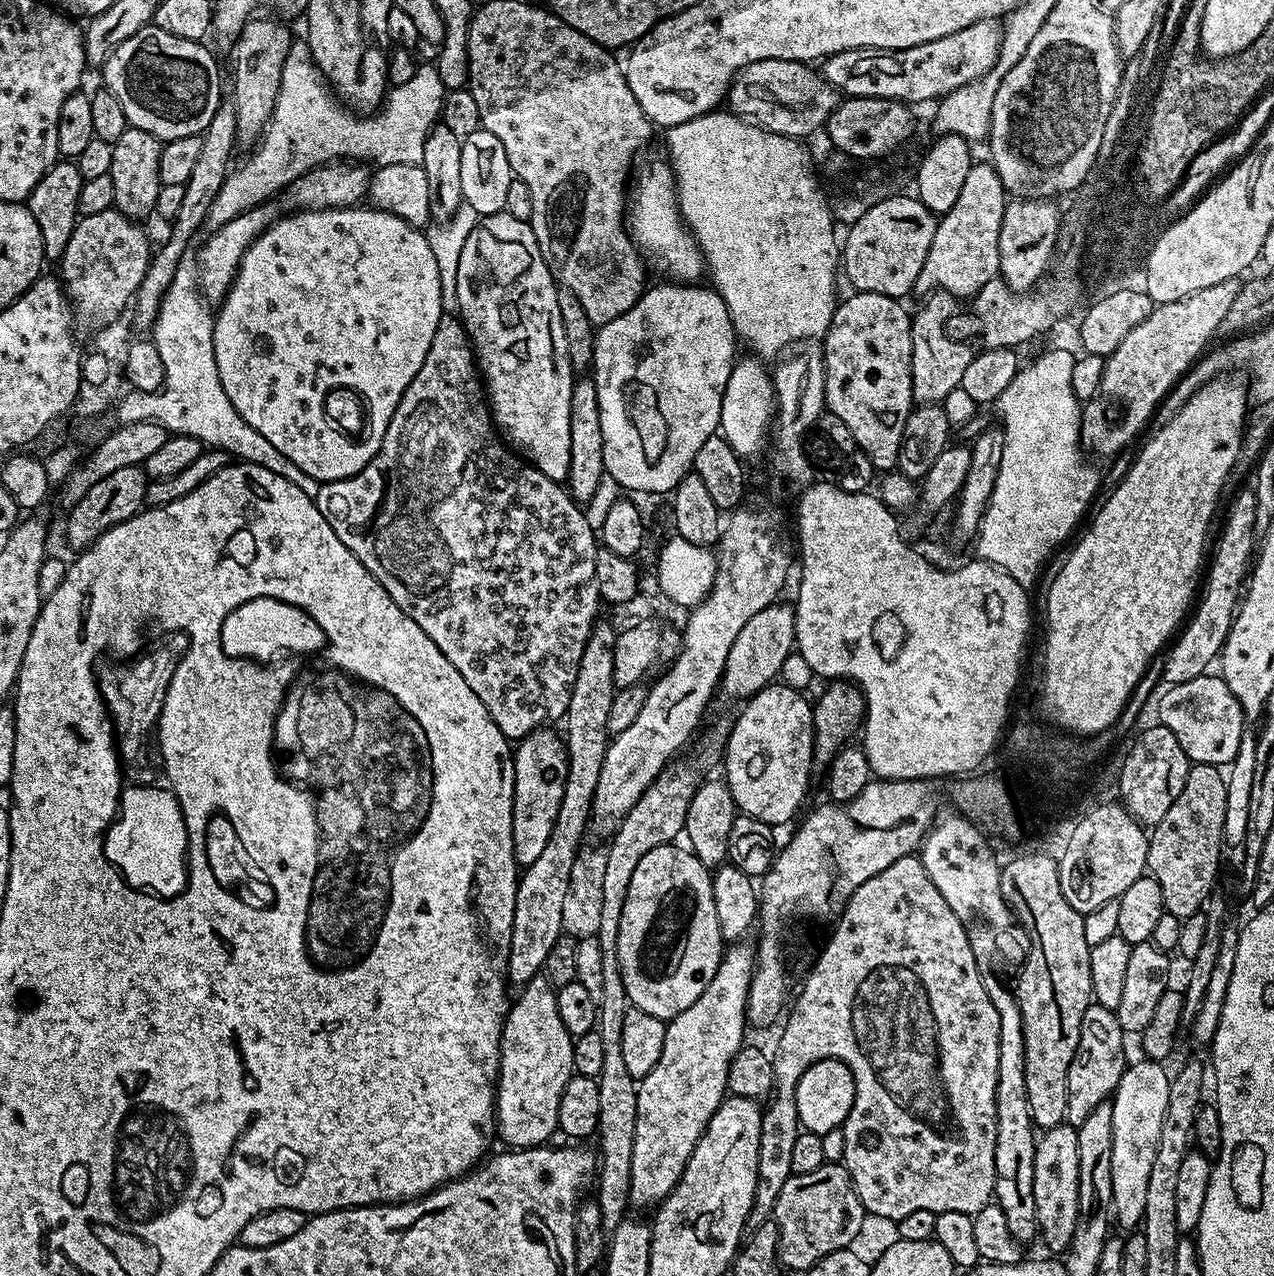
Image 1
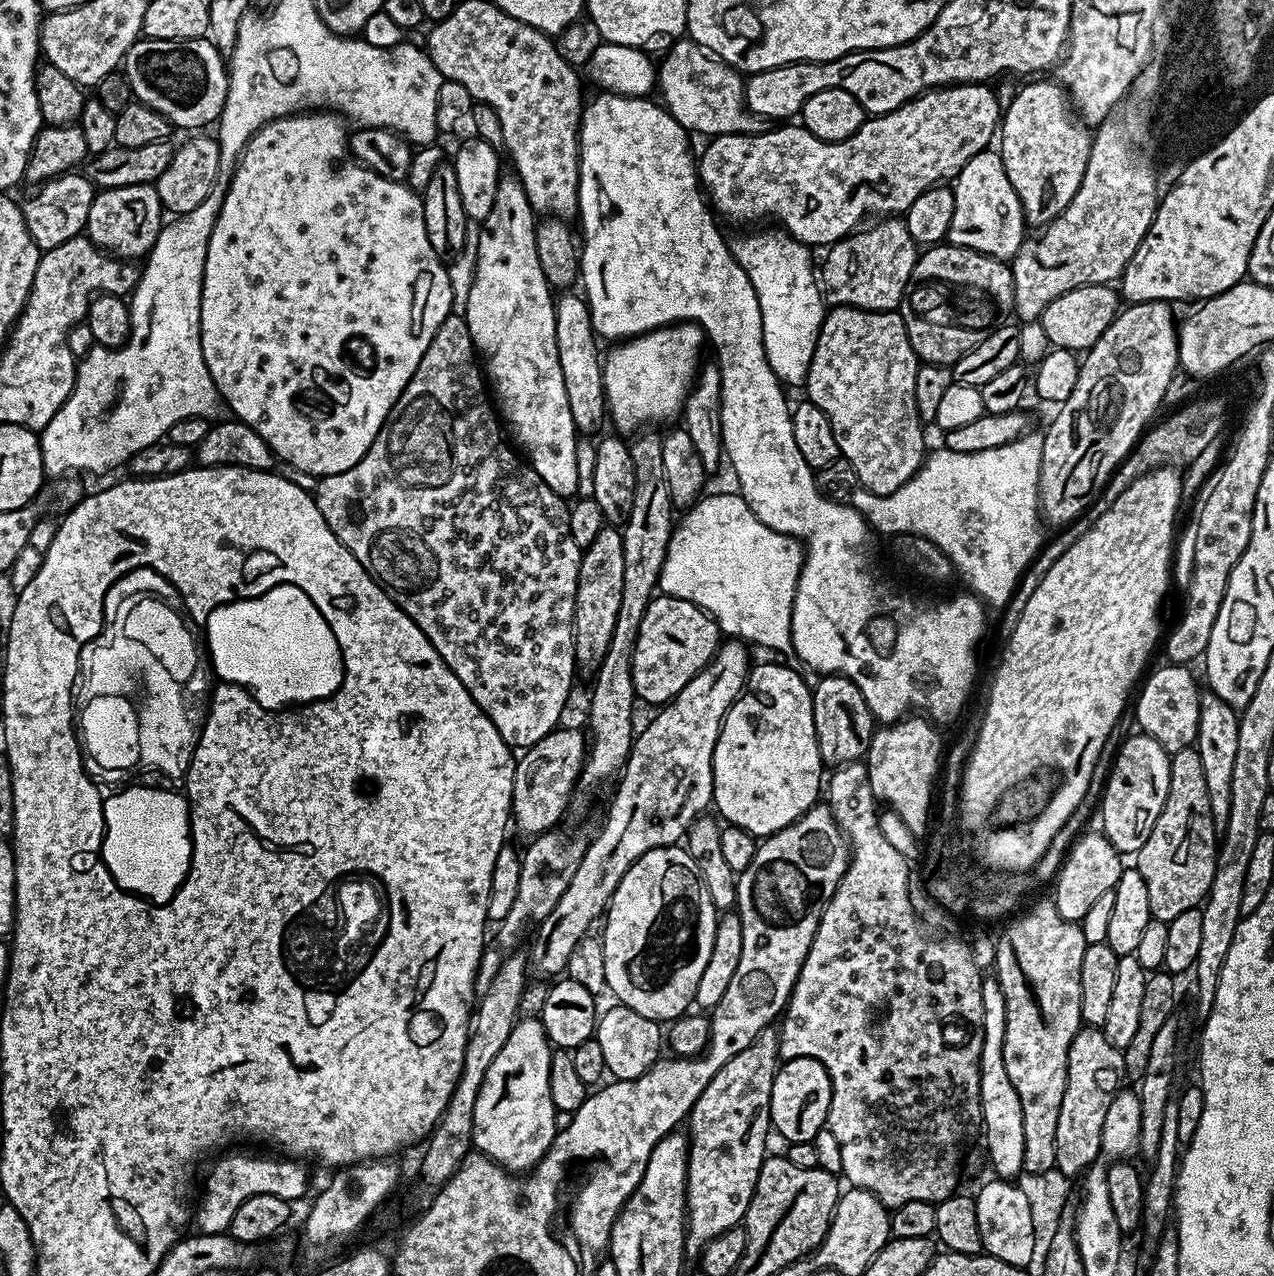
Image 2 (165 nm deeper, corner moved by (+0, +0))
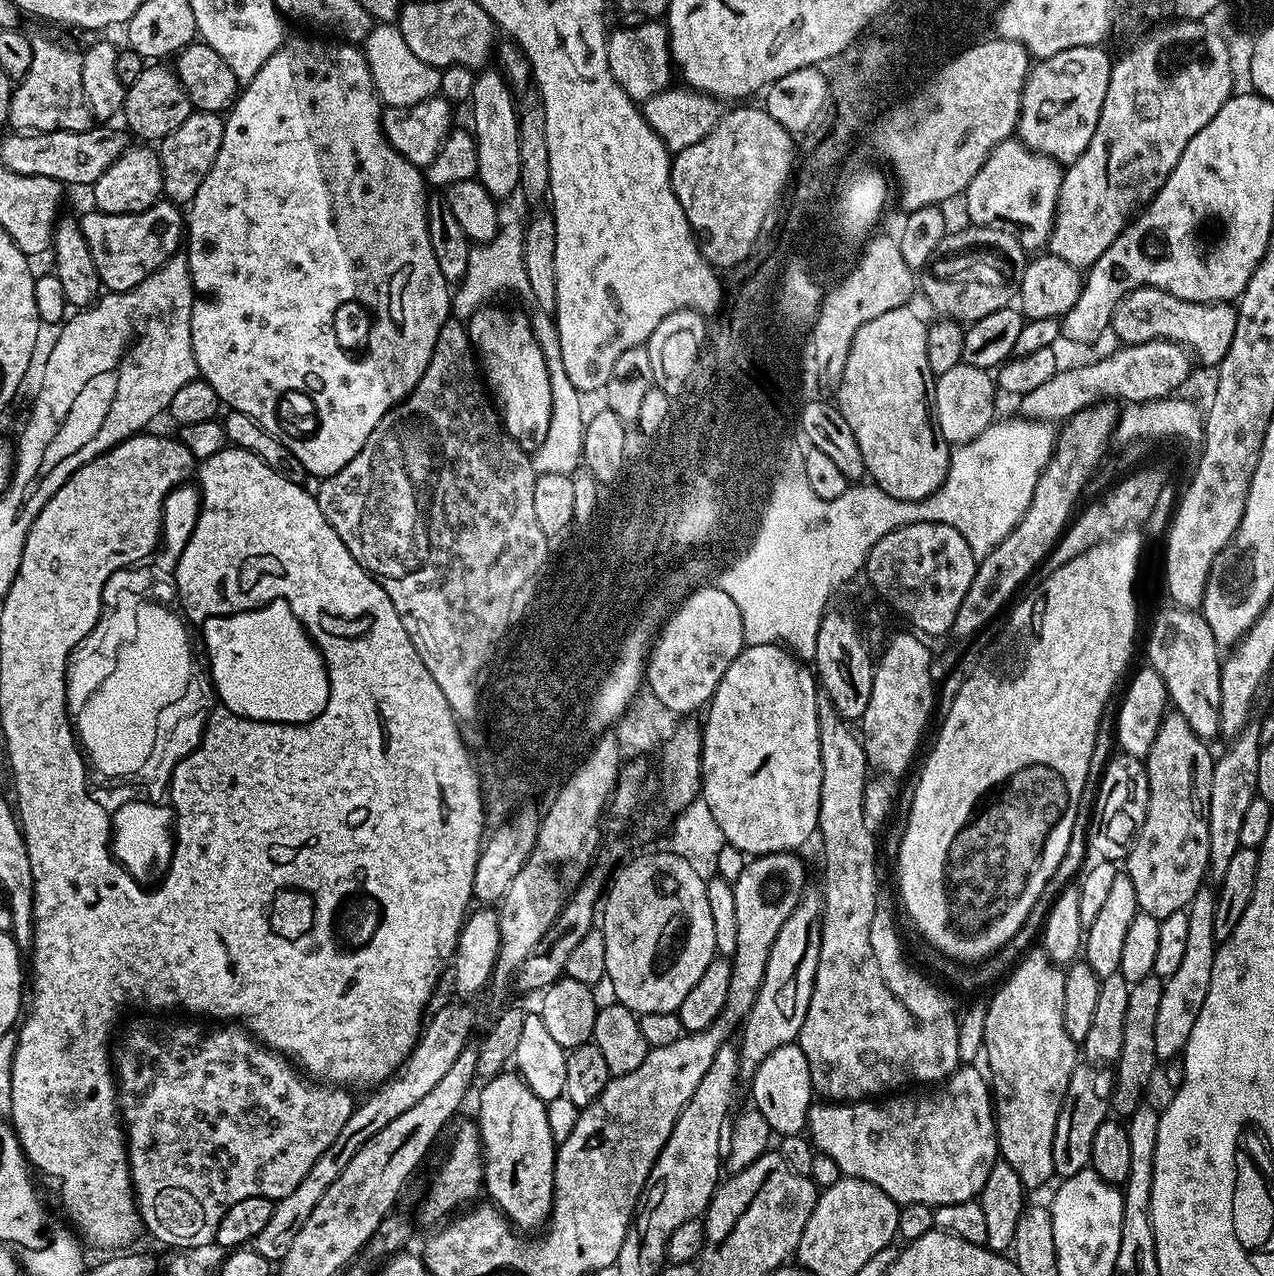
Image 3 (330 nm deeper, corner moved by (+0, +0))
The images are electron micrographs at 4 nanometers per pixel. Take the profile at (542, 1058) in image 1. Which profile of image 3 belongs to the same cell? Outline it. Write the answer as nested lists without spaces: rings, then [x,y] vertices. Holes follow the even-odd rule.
[[[506,1070],[500,1076],[487,1081],[480,1092],[480,1147],[484,1154],[484,1182],[487,1199],[503,1212],[513,1228],[524,1234],[532,1234],[547,1225],[552,1214],[554,1170],[558,1141],[550,1134],[550,1122],[546,1122],[547,1103],[526,1086],[526,1082],[515,1071]]]

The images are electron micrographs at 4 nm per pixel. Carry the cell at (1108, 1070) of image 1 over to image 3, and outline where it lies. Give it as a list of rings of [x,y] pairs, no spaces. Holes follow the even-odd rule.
[[[1091,1062],[1077,1063],[1072,1072],[1062,1110],[1058,1114],[1058,1126],[1054,1130],[1054,1173],[1067,1178],[1085,1171],[1090,1164],[1090,1146],[1094,1146],[1094,1130],[1109,1119],[1112,1103],[1114,1076],[1107,1067]]]

